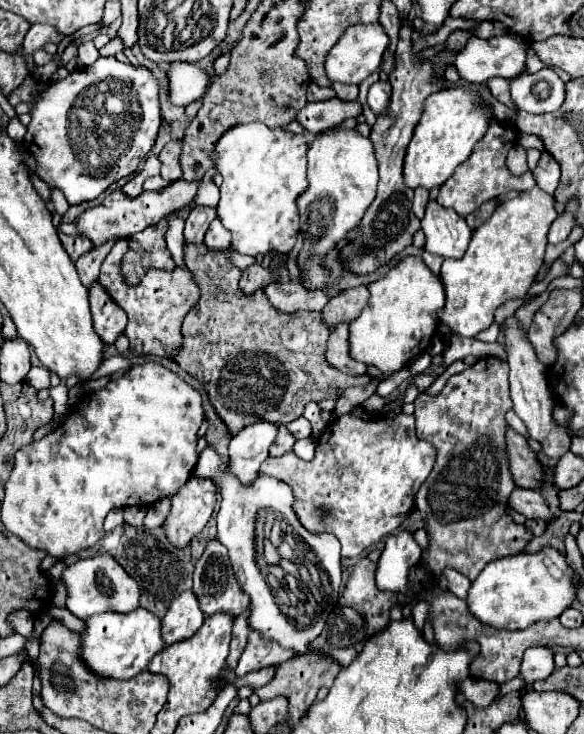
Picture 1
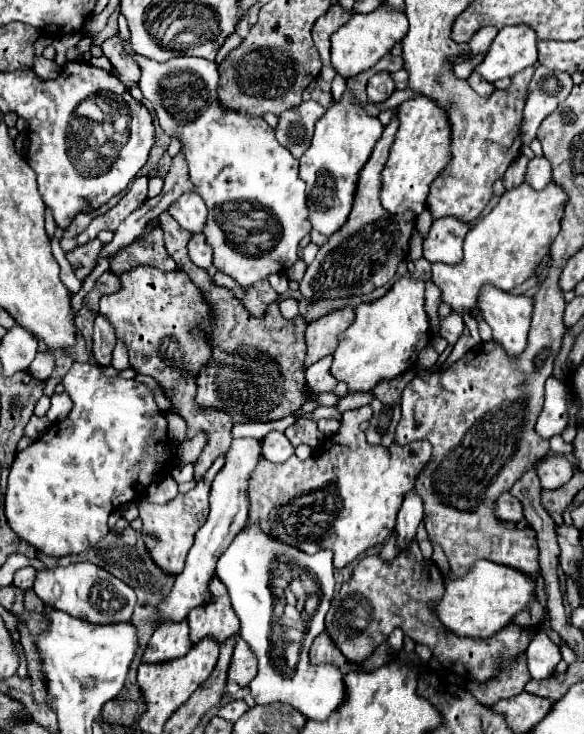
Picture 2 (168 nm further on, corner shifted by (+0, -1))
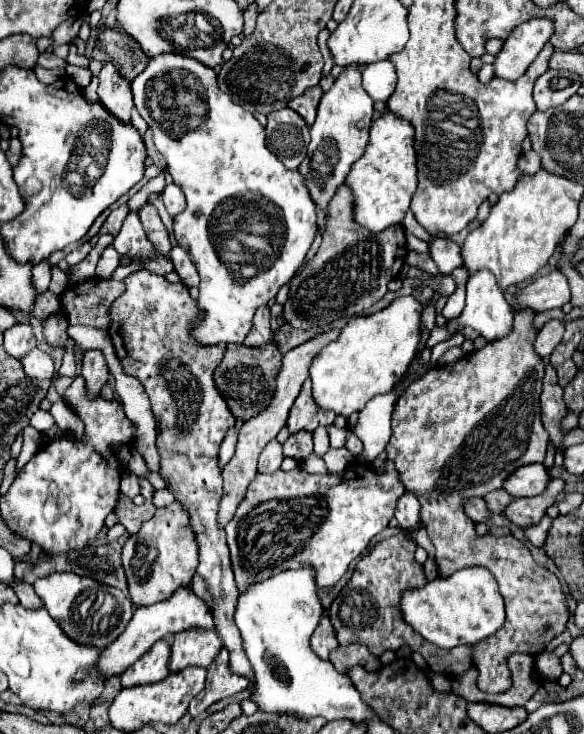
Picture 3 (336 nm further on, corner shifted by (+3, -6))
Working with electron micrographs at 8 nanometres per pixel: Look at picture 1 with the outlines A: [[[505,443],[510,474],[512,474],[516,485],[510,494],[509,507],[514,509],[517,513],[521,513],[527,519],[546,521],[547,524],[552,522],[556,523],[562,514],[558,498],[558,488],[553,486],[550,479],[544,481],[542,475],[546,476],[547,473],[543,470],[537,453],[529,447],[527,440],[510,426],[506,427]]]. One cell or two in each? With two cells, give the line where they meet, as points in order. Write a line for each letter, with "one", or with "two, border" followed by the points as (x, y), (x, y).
A: two, border (516, 486), (534, 488), (558, 517)

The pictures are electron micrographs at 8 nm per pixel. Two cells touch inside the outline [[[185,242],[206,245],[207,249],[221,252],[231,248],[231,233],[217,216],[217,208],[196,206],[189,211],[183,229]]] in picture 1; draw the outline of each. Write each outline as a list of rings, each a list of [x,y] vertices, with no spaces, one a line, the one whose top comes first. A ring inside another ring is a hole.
[[[196,206],[190,210],[183,229],[185,242],[204,244],[206,230],[216,216],[217,208],[214,207]]]
[[[218,216],[212,220],[209,229],[206,230],[203,245],[206,245],[207,249],[217,252],[231,248],[231,233],[224,228]]]

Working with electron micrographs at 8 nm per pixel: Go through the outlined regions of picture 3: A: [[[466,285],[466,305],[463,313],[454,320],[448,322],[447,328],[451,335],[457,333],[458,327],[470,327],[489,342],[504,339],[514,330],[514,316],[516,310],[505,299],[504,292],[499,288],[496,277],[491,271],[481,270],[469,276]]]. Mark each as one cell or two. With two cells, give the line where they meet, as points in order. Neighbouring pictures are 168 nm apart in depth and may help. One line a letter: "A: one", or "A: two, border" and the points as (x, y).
A: one

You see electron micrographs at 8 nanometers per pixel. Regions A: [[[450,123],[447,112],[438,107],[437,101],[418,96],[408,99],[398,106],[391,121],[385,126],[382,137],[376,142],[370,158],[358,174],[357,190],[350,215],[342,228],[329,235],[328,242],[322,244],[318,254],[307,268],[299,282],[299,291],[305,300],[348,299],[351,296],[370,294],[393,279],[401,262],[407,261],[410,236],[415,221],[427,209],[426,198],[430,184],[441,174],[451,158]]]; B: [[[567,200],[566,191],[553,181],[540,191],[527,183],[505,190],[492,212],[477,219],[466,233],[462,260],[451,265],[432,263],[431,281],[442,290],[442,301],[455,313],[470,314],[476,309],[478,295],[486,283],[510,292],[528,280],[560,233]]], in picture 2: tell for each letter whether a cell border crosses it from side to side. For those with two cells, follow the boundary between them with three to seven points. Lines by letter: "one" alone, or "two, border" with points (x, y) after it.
A: two, border (394, 115), (398, 125), (380, 172), (378, 201), (390, 213), (410, 210), (416, 216)
B: one

